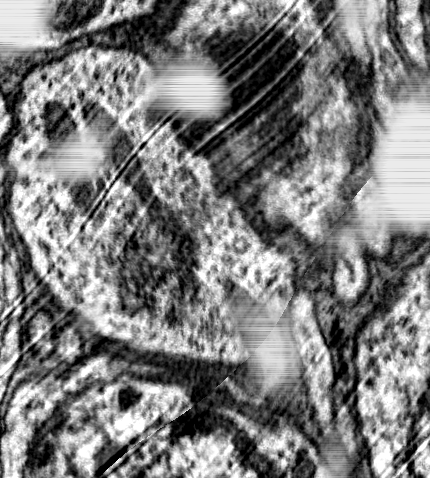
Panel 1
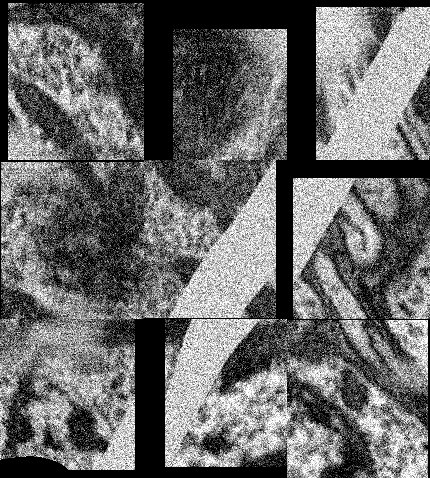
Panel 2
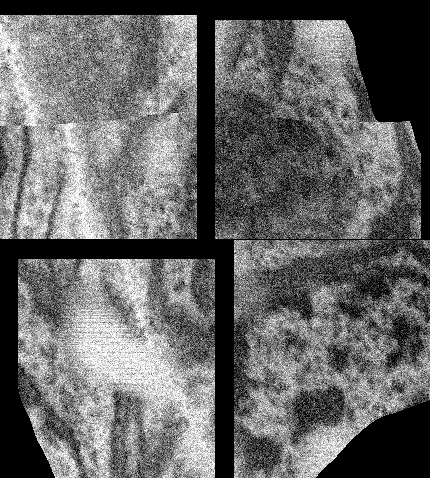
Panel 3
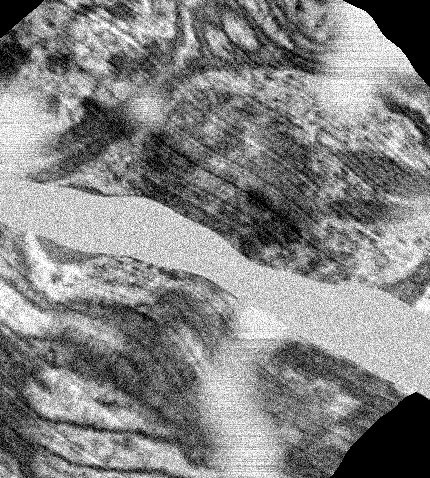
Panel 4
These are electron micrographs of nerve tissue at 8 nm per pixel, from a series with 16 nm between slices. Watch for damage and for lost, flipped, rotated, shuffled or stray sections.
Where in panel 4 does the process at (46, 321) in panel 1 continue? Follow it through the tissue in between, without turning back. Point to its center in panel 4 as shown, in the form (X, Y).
(241, 33)

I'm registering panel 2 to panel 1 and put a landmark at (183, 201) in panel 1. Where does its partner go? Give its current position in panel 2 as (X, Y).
(125, 186)

